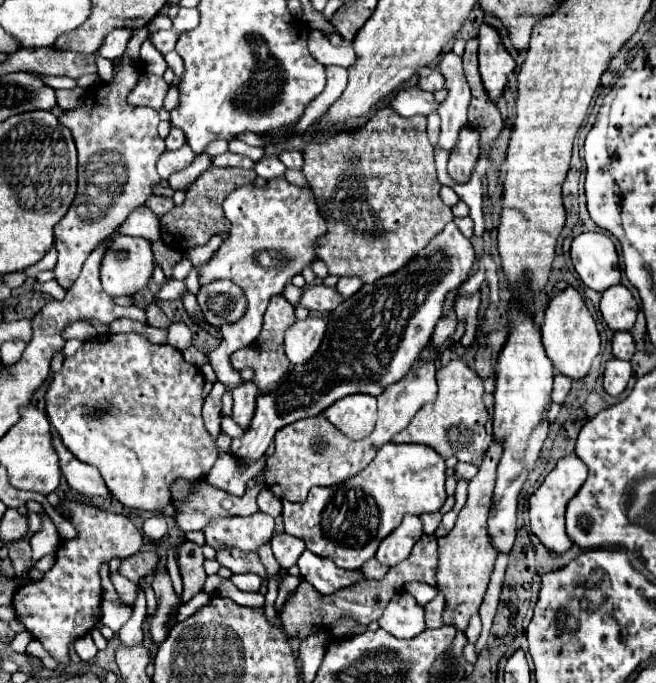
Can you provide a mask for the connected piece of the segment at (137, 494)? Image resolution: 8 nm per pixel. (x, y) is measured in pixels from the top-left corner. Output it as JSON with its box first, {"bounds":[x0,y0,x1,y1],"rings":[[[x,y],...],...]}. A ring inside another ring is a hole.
{"bounds":[46,333,220,511],"rings":[[[106,333],[106,335],[96,335],[96,337],[88,339],[88,341],[84,341],[80,345],[80,349],[72,357],[66,357],[64,359],[62,369],[52,375],[50,387],[46,391],[46,413],[48,413],[50,423],[54,425],[54,429],[58,431],[58,435],[62,437],[62,443],[70,449],[70,453],[74,457],[78,457],[82,463],[88,463],[88,465],[94,465],[94,467],[100,469],[102,479],[104,479],[104,483],[106,483],[106,487],[108,487],[108,491],[110,491],[110,495],[114,499],[118,499],[128,509],[160,511],[162,507],[166,507],[170,503],[170,483],[172,481],[176,481],[178,477],[184,477],[188,481],[196,481],[196,479],[206,477],[208,471],[210,471],[210,467],[214,465],[218,453],[220,453],[216,441],[210,437],[210,433],[204,427],[202,399],[200,399],[202,385],[204,385],[204,377],[202,377],[200,369],[196,365],[186,363],[184,357],[182,357],[182,353],[176,347],[172,347],[168,343],[166,345],[154,345],[154,343],[150,343],[140,333],[124,333],[124,335]]]}

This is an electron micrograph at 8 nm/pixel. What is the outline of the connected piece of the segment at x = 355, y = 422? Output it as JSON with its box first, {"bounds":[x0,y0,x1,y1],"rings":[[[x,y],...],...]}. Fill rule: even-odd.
{"bounds":[322,395,376,439],"rings":[[[348,395],[322,413],[334,427],[352,439],[364,439],[376,425],[376,397]]]}

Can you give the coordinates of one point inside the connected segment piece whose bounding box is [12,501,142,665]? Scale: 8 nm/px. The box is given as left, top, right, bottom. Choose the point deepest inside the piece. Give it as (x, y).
(65, 604)

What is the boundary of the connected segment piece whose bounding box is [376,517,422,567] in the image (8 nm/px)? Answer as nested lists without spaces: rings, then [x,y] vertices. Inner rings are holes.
[[[404,517],[404,521],[400,523],[400,529],[394,529],[382,543],[380,549],[376,553],[376,559],[382,565],[398,565],[400,561],[404,561],[410,551],[412,545],[422,537],[422,521],[420,517]]]

